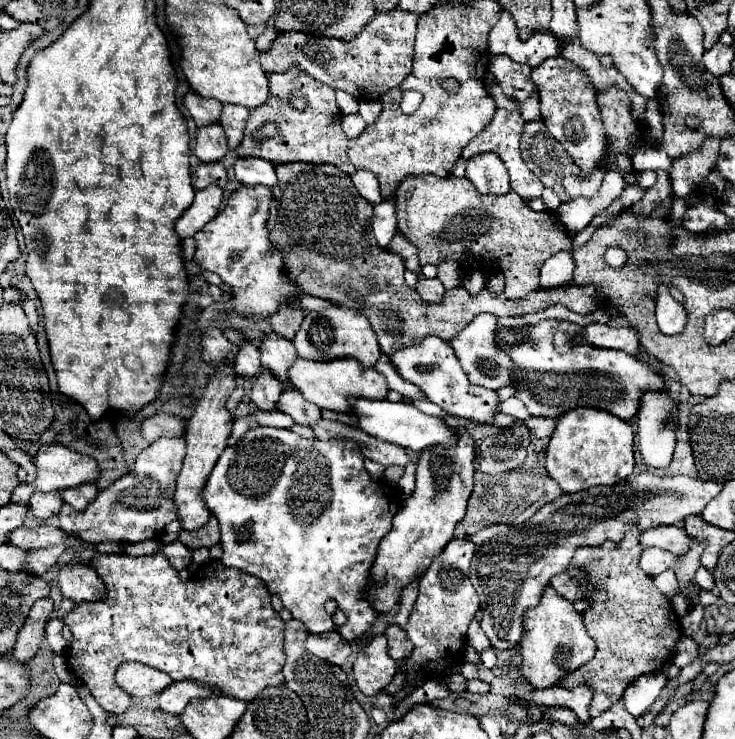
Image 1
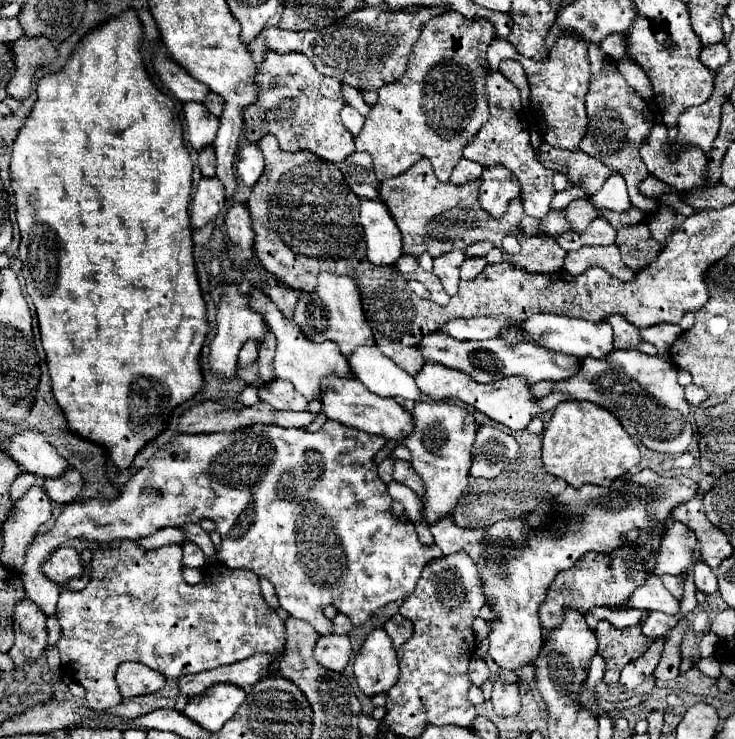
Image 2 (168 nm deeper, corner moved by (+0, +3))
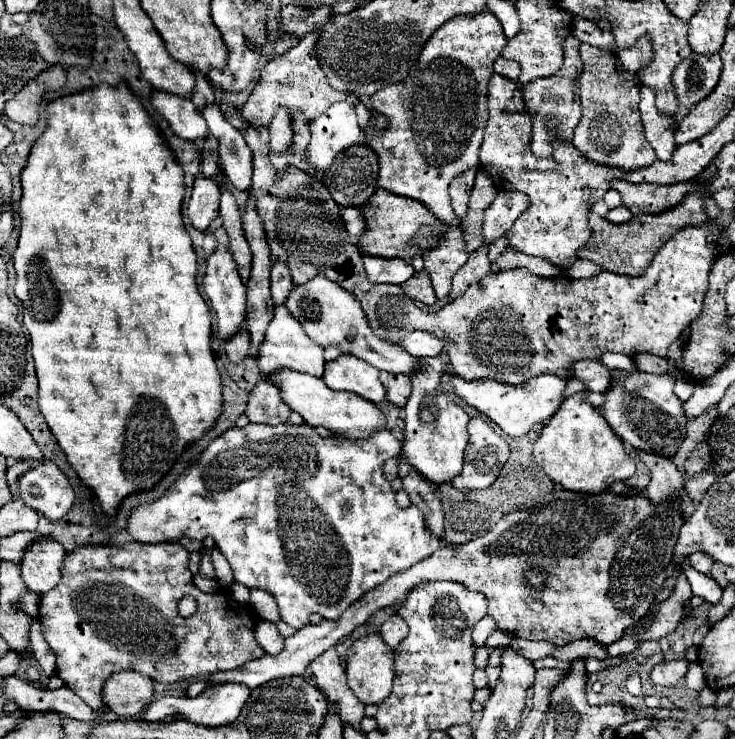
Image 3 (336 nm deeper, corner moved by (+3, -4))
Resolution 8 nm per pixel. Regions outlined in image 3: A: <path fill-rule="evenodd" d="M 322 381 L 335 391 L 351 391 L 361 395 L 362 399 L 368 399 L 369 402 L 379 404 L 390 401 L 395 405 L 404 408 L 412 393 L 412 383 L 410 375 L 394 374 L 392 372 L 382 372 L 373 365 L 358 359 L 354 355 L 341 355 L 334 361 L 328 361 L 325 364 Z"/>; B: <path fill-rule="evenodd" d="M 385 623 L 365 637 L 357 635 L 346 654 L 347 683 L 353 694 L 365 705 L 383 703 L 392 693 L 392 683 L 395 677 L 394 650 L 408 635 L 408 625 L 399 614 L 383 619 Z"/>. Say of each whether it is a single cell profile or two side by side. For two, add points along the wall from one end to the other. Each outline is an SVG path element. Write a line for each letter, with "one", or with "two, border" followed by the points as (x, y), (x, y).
A: two, border (381, 371), (379, 379), (383, 384), (386, 399)
B: two, border (378, 629), (380, 636), (394, 649)

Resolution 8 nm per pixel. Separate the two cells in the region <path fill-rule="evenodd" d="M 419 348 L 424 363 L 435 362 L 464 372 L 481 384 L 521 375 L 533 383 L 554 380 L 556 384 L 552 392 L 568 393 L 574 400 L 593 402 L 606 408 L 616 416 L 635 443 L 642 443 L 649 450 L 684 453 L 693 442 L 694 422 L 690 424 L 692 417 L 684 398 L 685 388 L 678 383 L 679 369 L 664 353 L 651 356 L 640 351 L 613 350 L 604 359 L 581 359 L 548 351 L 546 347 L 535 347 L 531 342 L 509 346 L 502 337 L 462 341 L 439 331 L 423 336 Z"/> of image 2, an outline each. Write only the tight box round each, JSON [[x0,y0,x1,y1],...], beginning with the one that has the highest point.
[[419,331,581,384],[552,350,694,454]]

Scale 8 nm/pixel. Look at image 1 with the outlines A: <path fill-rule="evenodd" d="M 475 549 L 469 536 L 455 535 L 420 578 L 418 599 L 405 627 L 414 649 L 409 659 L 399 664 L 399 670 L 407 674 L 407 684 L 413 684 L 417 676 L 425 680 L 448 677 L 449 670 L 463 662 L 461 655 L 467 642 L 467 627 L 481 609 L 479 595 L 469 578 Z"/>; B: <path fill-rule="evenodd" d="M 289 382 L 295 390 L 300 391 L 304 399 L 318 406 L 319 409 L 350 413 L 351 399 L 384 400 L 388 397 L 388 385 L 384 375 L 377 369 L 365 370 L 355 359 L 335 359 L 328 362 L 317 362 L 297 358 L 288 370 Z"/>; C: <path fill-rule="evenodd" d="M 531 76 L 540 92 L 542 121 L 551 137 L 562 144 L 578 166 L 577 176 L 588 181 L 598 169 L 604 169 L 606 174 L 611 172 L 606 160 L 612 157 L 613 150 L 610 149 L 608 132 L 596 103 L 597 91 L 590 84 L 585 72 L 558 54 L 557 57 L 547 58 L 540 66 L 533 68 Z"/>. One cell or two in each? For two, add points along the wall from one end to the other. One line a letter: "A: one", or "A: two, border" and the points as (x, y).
A: one
B: one
C: one

